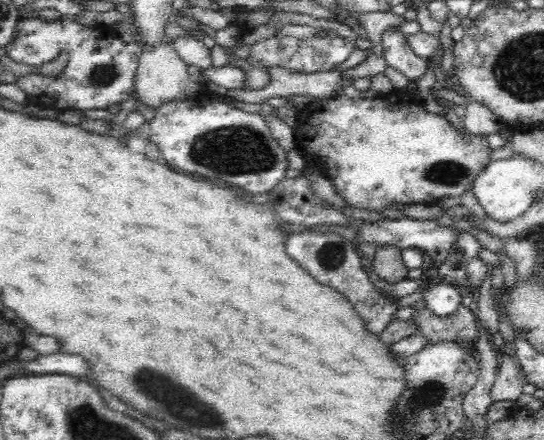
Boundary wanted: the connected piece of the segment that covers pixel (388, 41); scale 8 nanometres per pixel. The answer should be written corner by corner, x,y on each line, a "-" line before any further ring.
394,27
384,31
383,48
385,62
390,68
397,69
410,82
417,82
426,76
431,65
430,59
424,59
414,53
402,32

